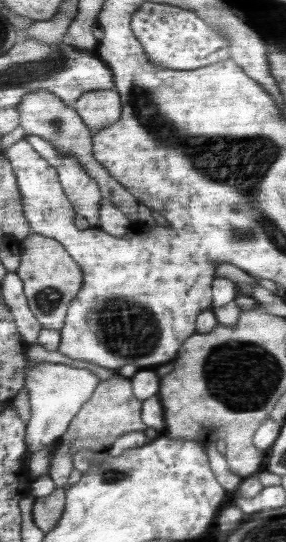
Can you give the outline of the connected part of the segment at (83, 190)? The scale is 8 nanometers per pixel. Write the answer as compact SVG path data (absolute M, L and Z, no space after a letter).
M25 135L24 139L57 170L57 179L73 207L73 214L87 219L90 228L100 228L99 206L103 197L97 181L81 167L81 163L77 163L75 157L61 155L49 141L36 135Z

